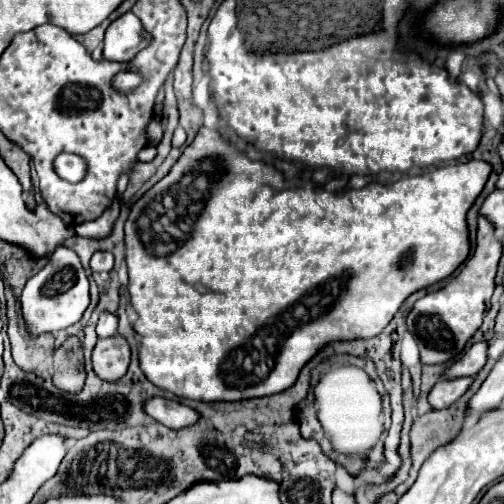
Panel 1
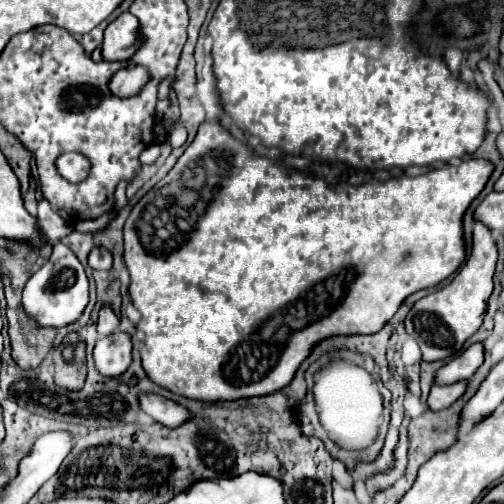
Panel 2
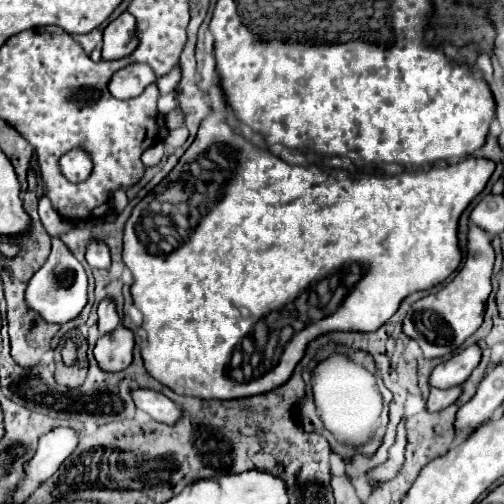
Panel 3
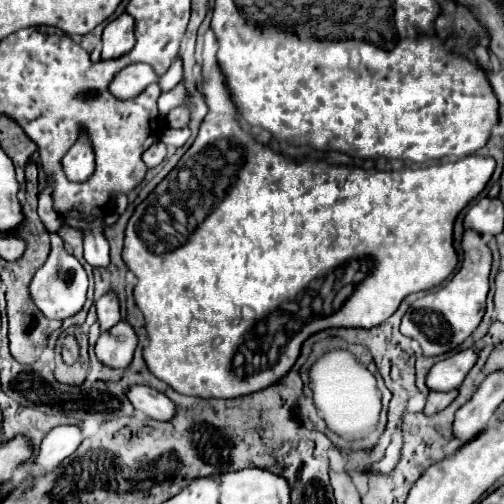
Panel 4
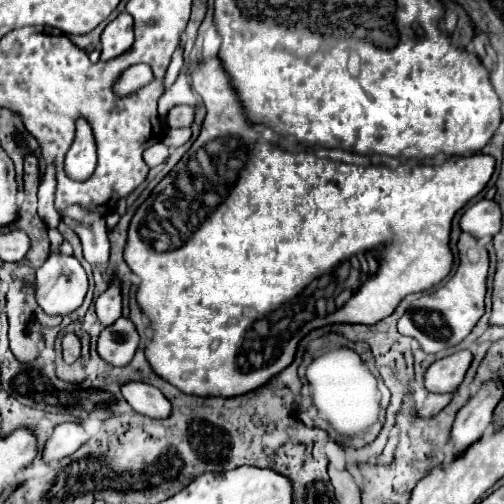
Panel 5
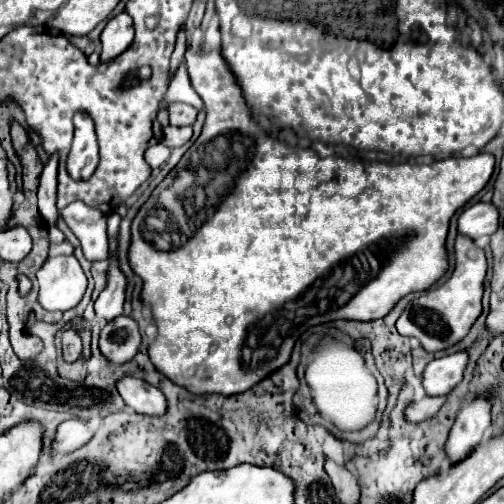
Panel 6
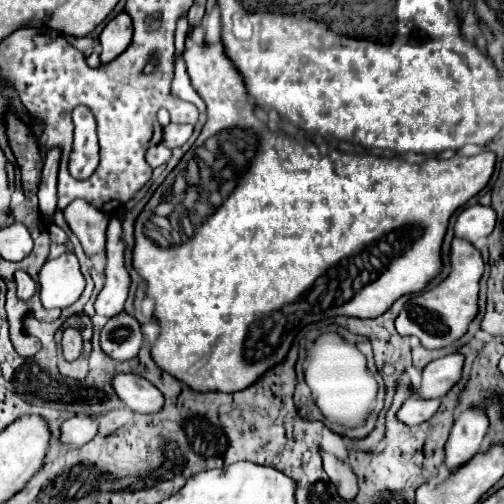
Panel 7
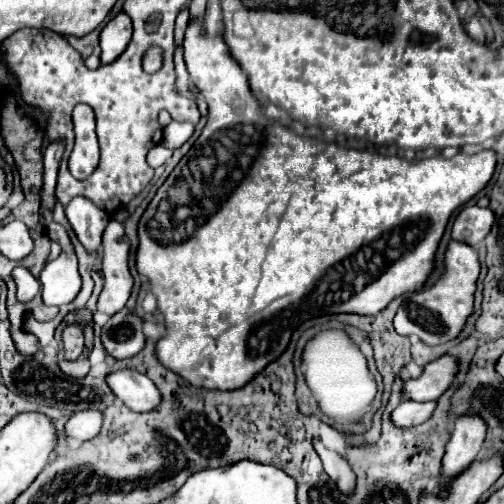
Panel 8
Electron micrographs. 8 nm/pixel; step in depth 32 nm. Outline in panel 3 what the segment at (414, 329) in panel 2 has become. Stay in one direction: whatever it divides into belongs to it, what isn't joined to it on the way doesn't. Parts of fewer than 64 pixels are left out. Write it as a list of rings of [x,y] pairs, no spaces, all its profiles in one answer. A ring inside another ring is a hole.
[[[472,226],[468,232],[466,260],[458,270],[458,274],[452,278],[452,282],[448,282],[442,290],[428,294],[412,304],[412,308],[404,318],[402,328],[410,338],[414,338],[420,344],[424,358],[432,360],[432,358],[444,358],[456,354],[464,344],[464,340],[480,328],[486,310],[486,300],[492,292],[490,278],[494,270],[494,260],[496,260],[496,252],[492,248],[492,240],[482,228]]]

